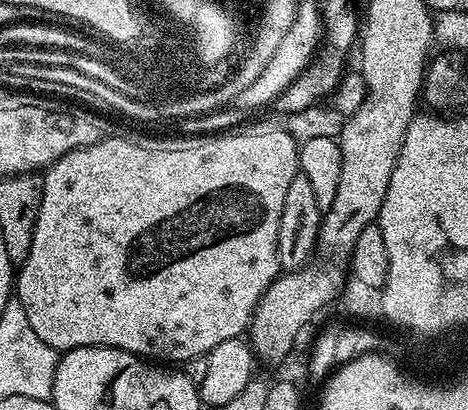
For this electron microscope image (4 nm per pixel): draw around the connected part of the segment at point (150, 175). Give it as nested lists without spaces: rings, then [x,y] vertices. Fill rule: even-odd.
[[[281,129],[267,130],[261,135],[241,135],[231,130],[229,133],[194,133],[191,139],[113,139],[107,137],[91,147],[81,147],[64,157],[60,157],[45,172],[42,181],[42,200],[40,201],[40,217],[36,217],[36,229],[32,235],[32,249],[28,249],[28,257],[16,271],[16,297],[20,305],[24,305],[24,313],[28,313],[28,325],[44,345],[53,351],[65,353],[77,347],[115,347],[133,355],[141,355],[147,361],[165,361],[170,365],[187,363],[192,357],[207,355],[220,341],[239,338],[249,328],[256,305],[260,297],[272,285],[272,281],[280,274],[278,265],[278,234],[280,233],[280,213],[284,213],[284,196],[288,185],[292,185],[292,177],[299,174],[298,148],[300,143]]]

